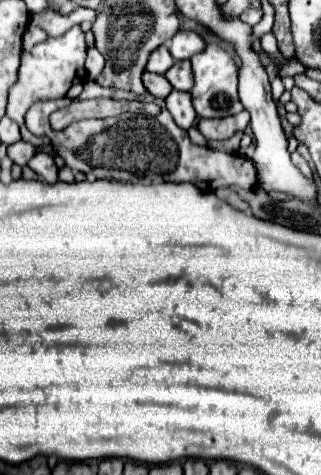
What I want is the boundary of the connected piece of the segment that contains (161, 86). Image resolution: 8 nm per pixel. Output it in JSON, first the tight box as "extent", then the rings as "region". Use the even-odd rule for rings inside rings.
{"extent":[143,72,173,98],"region":[[[143,72],[143,84],[145,84],[145,88],[147,88],[155,98],[167,98],[169,92],[173,90],[171,84],[167,84],[167,78],[165,78],[163,74]]]}

